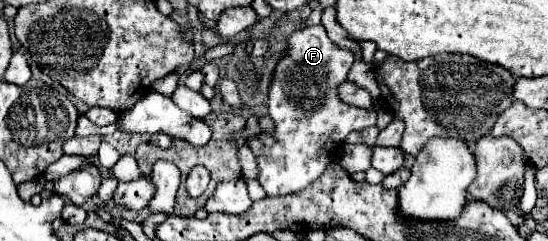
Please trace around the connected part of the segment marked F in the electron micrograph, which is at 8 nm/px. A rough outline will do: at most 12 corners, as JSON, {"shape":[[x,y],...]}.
{"shape":[[295,30],[247,140],[267,196],[305,190],[375,110],[345,104],[355,54]]}

